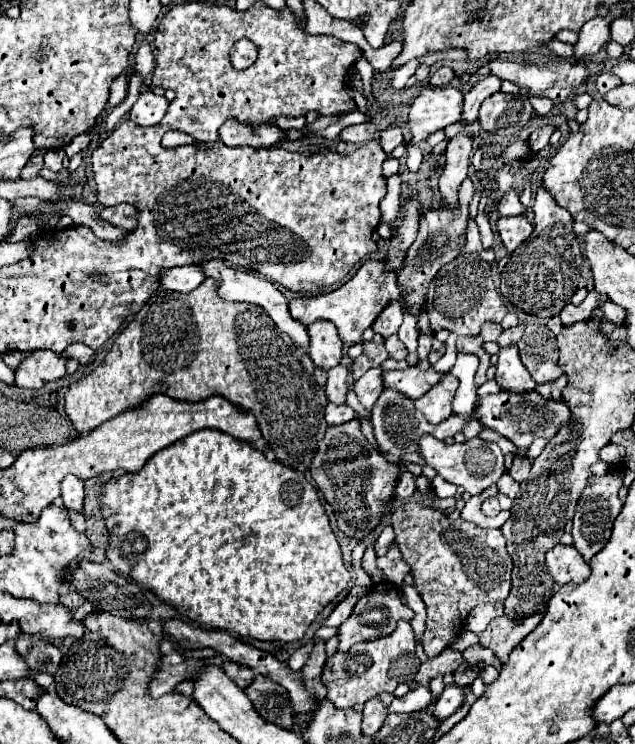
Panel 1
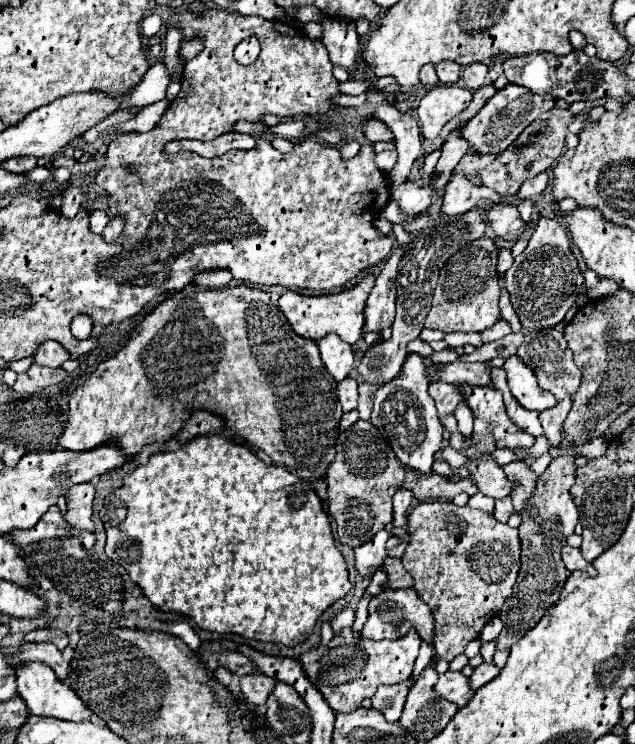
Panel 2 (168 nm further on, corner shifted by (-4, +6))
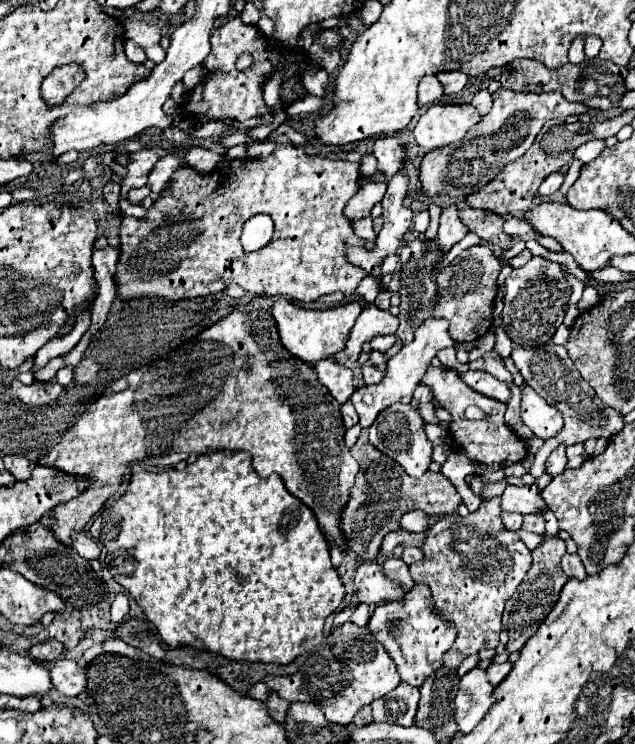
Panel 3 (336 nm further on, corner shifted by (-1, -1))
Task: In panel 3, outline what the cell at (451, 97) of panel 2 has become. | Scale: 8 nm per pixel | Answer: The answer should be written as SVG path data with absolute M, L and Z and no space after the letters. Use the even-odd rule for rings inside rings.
M433 104L417 122L415 142L425 150L435 150L451 142L463 140L467 130L481 120L473 104Z

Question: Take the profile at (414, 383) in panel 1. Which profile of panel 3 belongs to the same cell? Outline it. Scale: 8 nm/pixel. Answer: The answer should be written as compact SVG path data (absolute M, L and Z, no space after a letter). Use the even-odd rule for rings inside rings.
M469 370L469 372L461 374L461 378L465 380L467 386L471 386L475 392L479 392L487 398L493 398L493 400L499 400L499 402L505 402L505 404L511 400L511 388L505 382L493 378L491 374L487 374L483 370L481 372Z

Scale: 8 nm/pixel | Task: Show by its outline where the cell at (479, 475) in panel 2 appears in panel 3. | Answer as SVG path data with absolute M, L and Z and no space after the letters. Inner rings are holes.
M537 484L531 486L507 486L503 492L503 510L507 512L519 512L519 514L541 514L547 506L547 502L541 498L541 492Z

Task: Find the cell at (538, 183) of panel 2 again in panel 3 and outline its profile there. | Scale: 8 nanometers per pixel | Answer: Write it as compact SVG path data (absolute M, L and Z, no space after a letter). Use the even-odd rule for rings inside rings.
M561 172L551 174L551 176L545 180L545 184L541 184L541 188L539 188L539 196L551 196L551 194L555 194L555 192L561 188L563 180L565 180L565 176L563 176Z

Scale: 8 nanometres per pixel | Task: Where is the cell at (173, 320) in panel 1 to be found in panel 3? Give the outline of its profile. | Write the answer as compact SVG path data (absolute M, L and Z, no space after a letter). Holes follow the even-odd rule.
M270 311L231 312L227 318L201 332L195 340L181 344L169 356L111 382L105 394L89 404L87 412L75 422L75 426L69 428L61 442L39 458L37 464L57 468L67 476L91 478L85 492L81 492L75 500L59 504L51 512L55 518L51 530L65 546L71 546L71 534L83 532L85 524L103 508L107 498L119 490L123 472L133 460L171 452L179 454L181 460L189 460L191 456L203 456L217 450L247 450L253 456L255 472L259 476L271 472L279 474L285 488L313 510L327 540L335 542L341 552L347 552L347 542L341 532L341 512L349 502L349 492L359 472L359 464L345 446L343 436L345 426L337 400L333 400L327 388L317 380L315 368L293 358L281 346Z

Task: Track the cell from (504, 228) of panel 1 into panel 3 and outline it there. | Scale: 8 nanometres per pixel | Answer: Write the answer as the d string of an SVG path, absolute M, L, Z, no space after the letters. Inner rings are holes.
M463 208L459 212L459 220L467 226L469 232L477 234L481 240L507 248L509 246L509 236L503 232L503 218L497 216L495 212L485 212L485 210L473 210L473 208Z

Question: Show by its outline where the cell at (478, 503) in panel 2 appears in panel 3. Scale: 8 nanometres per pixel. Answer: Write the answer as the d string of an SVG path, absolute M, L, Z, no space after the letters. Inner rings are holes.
M453 452L453 454L449 454L441 468L442 474L455 484L455 488L457 488L463 502L465 502L465 506L469 508L469 512L475 512L481 504L481 498L477 498L469 490L469 486L465 481L466 476L473 472L475 466L476 463L471 462L463 452Z

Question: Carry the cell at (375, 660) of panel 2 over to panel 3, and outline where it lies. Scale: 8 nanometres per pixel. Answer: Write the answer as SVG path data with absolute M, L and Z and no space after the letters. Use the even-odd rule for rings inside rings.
M343 624L325 638L325 644L311 654L295 674L267 676L263 682L289 702L317 704L329 722L351 724L353 716L363 706L389 694L401 682L395 662L379 642L373 642L371 636L373 634L367 628Z

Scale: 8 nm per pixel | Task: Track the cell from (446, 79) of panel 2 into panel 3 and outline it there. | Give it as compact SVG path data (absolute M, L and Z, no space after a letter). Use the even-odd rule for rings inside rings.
M439 72L437 78L443 84L445 94L457 94L457 92L461 92L465 88L467 80L469 80L469 76L461 74L461 72Z

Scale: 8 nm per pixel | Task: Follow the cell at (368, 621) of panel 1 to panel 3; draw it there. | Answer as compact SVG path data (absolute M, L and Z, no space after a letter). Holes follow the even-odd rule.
M417 584L407 594L403 604L391 602L375 608L375 614L369 622L371 634L385 646L397 664L399 676L403 682L411 686L421 686L429 674L443 666L443 654L455 642L455 628L449 620L441 620L437 612L433 612L433 598L429 596L429 588Z

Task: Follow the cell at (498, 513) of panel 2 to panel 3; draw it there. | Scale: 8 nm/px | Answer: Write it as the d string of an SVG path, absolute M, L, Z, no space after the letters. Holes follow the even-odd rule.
M503 512L503 514L501 514L501 518L503 518L505 528L509 528L509 530L519 530L519 528L521 528L521 522L523 522L523 516L521 516L521 514Z

